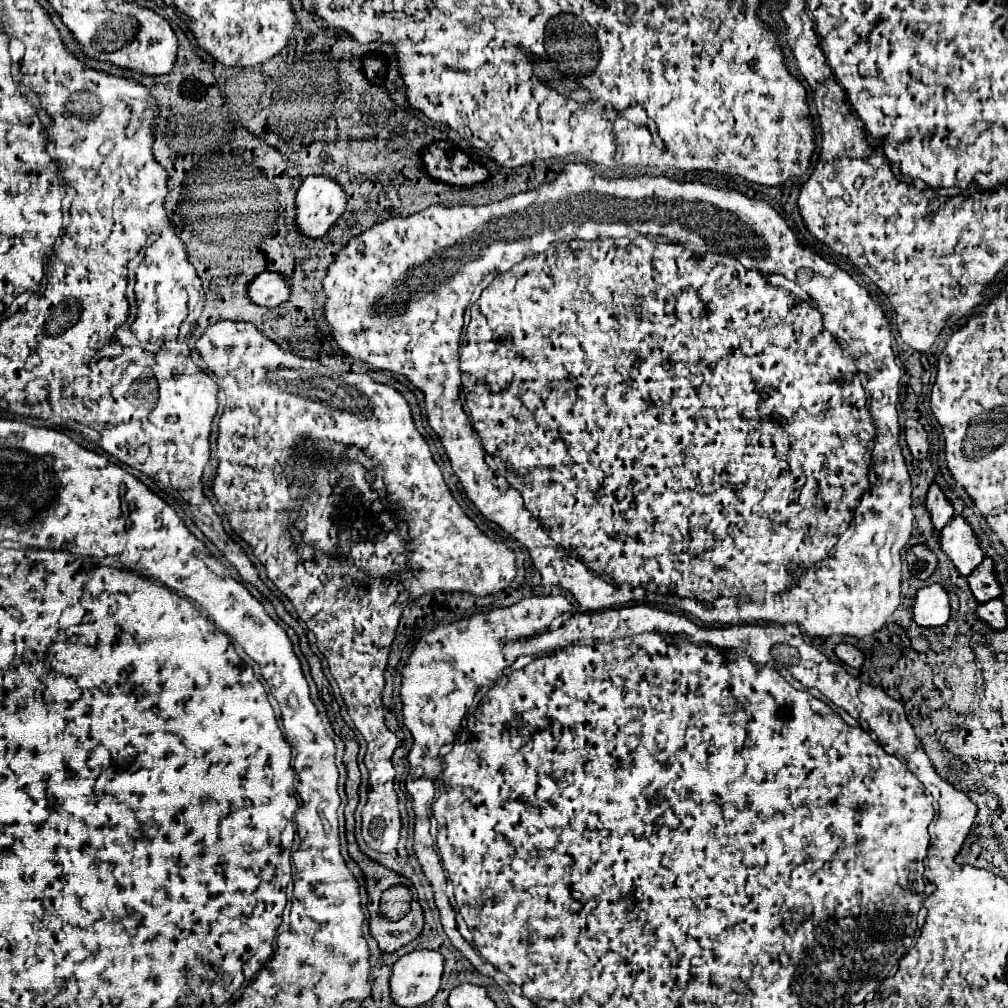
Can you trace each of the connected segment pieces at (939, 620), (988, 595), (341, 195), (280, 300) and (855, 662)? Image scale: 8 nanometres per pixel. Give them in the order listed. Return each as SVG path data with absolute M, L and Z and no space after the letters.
M941 583L927 585L917 591L913 605L913 621L921 627L941 627L949 621L949 593Z
M985 557L983 563L969 575L969 587L979 603L1001 597L1001 583L995 575L995 563L991 557Z
M327 175L307 177L297 191L297 227L307 237L323 237L347 209L345 189Z
M263 271L249 285L249 297L263 307L279 307L291 297L287 277L277 271Z
M839 643L837 647L835 647L835 655L843 661L843 663L847 663L849 667L855 667L855 669L859 669L861 665L863 665L863 653L857 649L857 647L853 647L853 645L849 645L849 643Z

